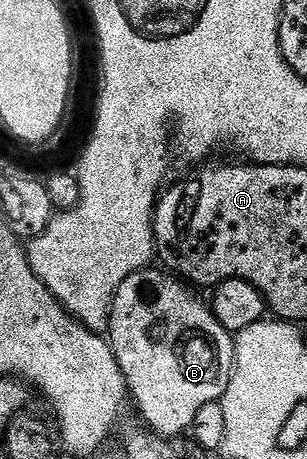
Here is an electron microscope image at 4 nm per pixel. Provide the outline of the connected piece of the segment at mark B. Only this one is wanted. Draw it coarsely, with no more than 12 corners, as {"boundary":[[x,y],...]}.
{"boundary":[[147,267],[114,292],[129,396],[175,439],[221,402],[234,337],[187,282]]}

